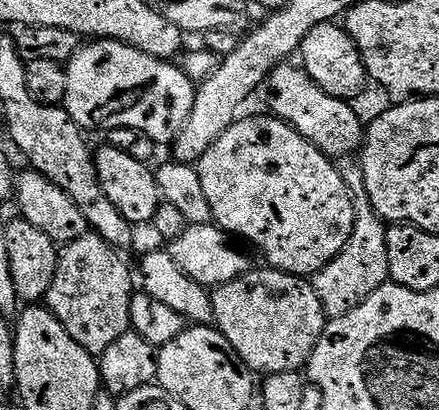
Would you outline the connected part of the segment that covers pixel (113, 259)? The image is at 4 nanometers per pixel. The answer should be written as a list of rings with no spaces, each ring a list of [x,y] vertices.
[[[91,232],[60,250],[60,263],[56,269],[54,284],[50,284],[50,292],[46,299],[46,305],[54,316],[58,316],[58,320],[62,320],[62,328],[66,328],[66,332],[70,332],[70,336],[74,336],[74,340],[78,340],[78,344],[82,344],[82,348],[86,348],[89,354],[93,356],[104,354],[106,348],[110,348],[110,344],[114,344],[114,340],[118,340],[123,334],[129,333],[130,330],[130,302],[134,293],[134,287],[132,287],[132,274],[134,278],[134,270],[133,267],[132,270],[128,267],[128,262],[124,258],[127,257],[117,250],[116,247],[111,246],[106,240],[102,240],[102,236]]]

